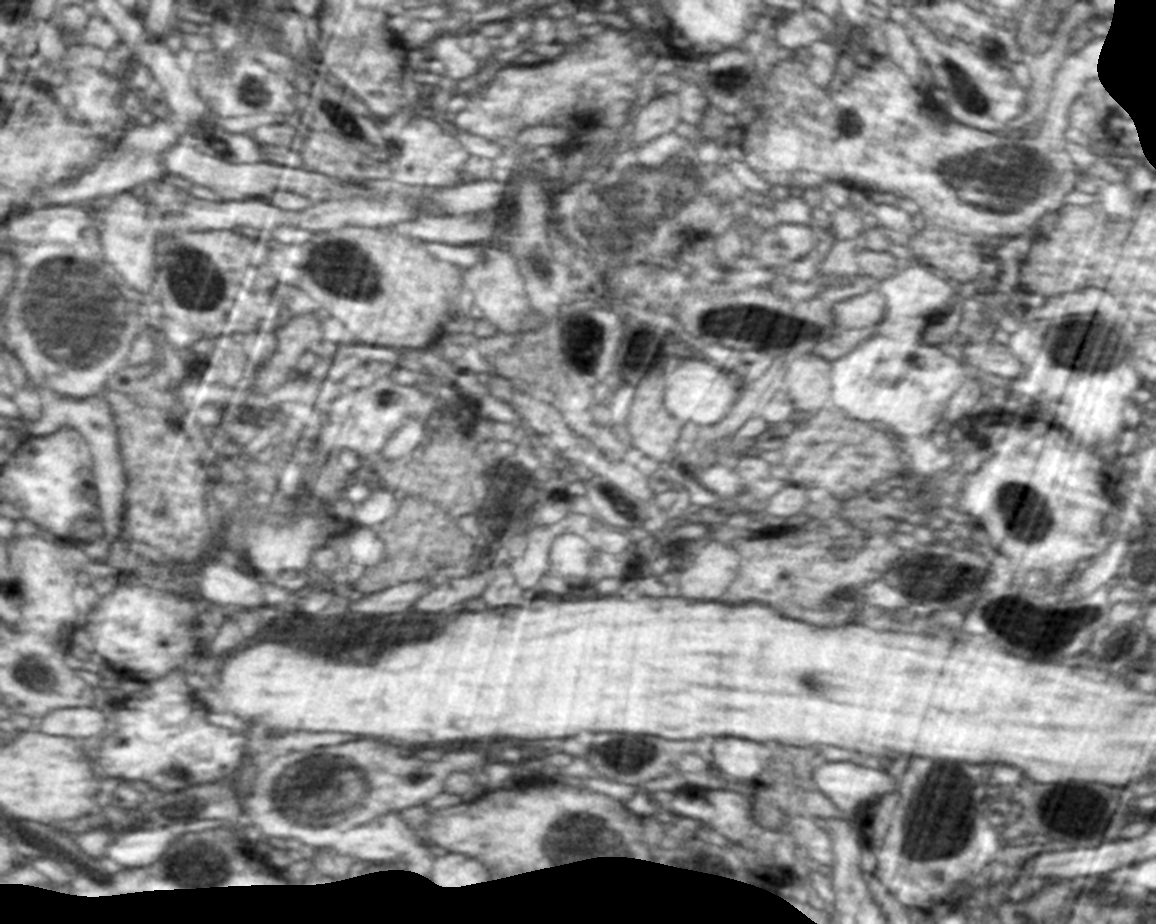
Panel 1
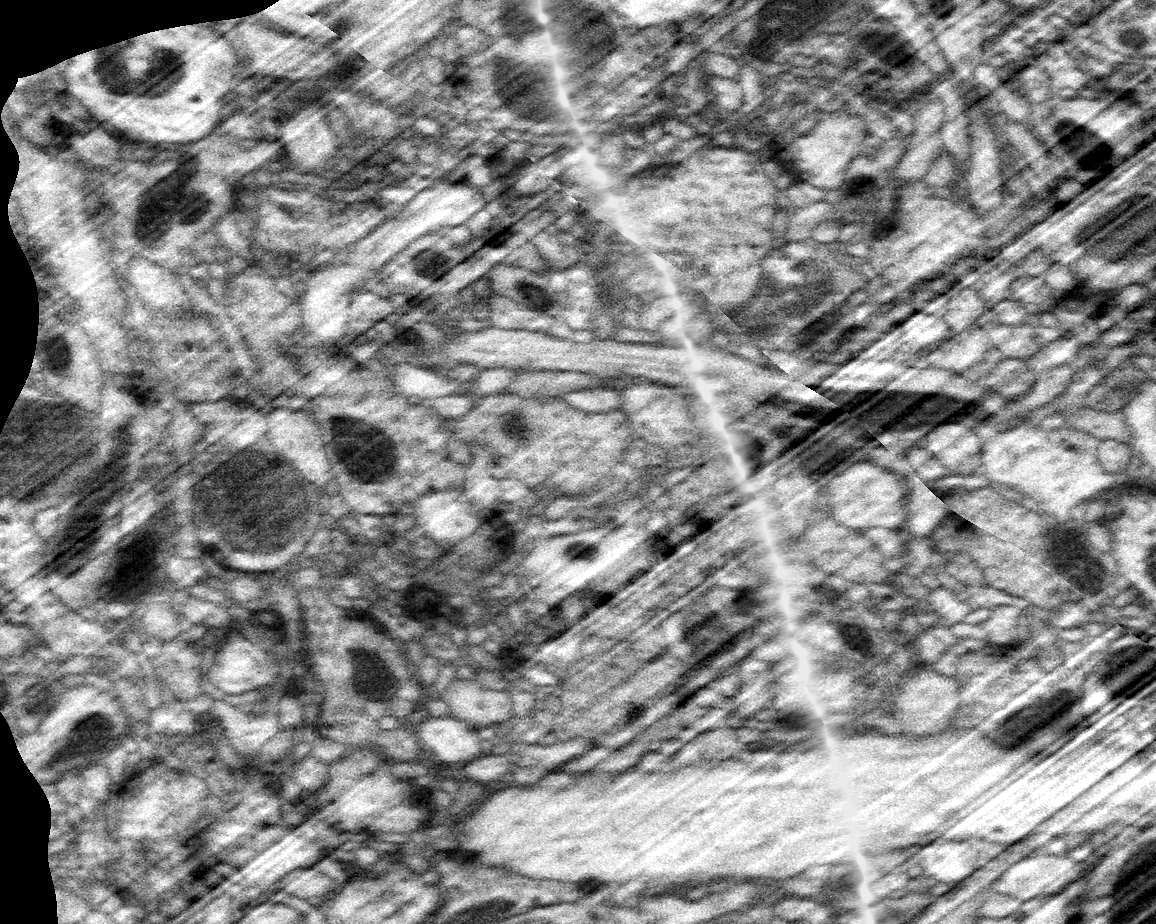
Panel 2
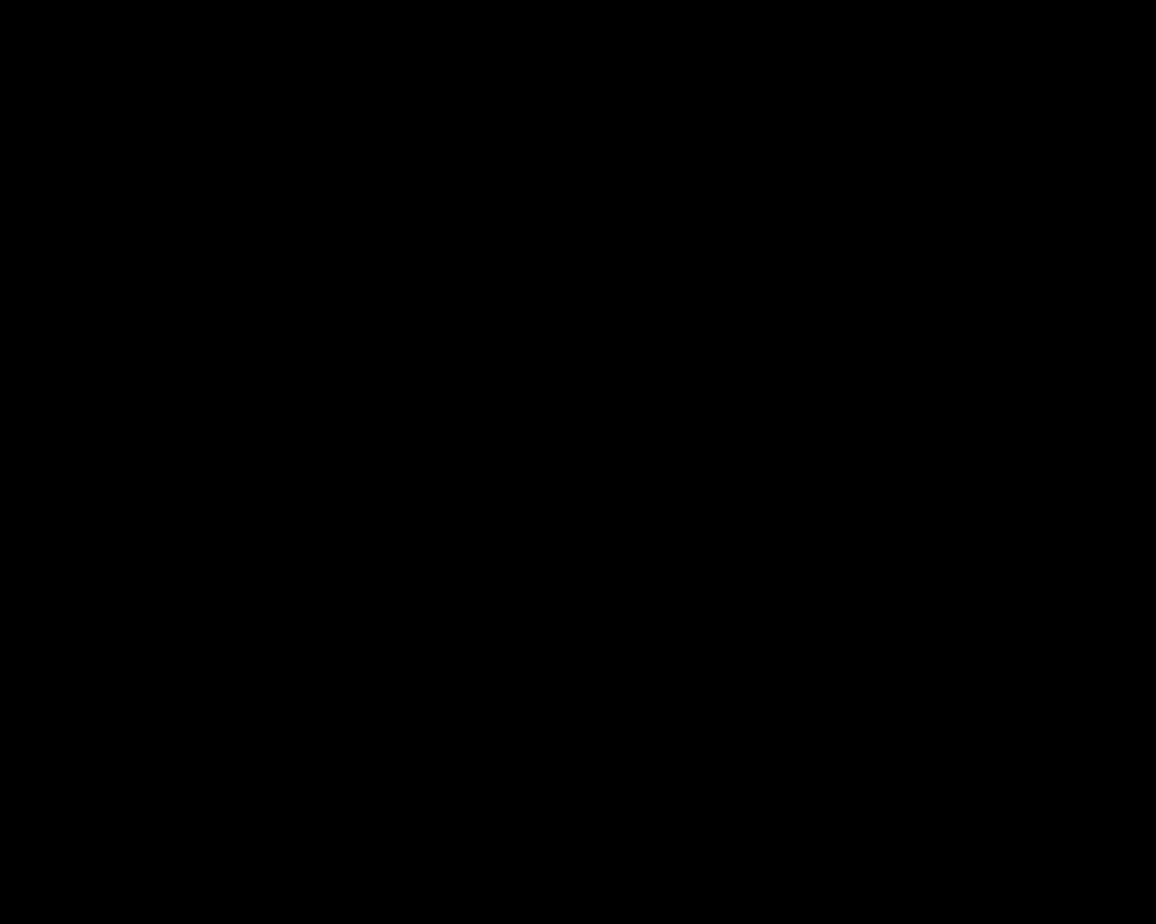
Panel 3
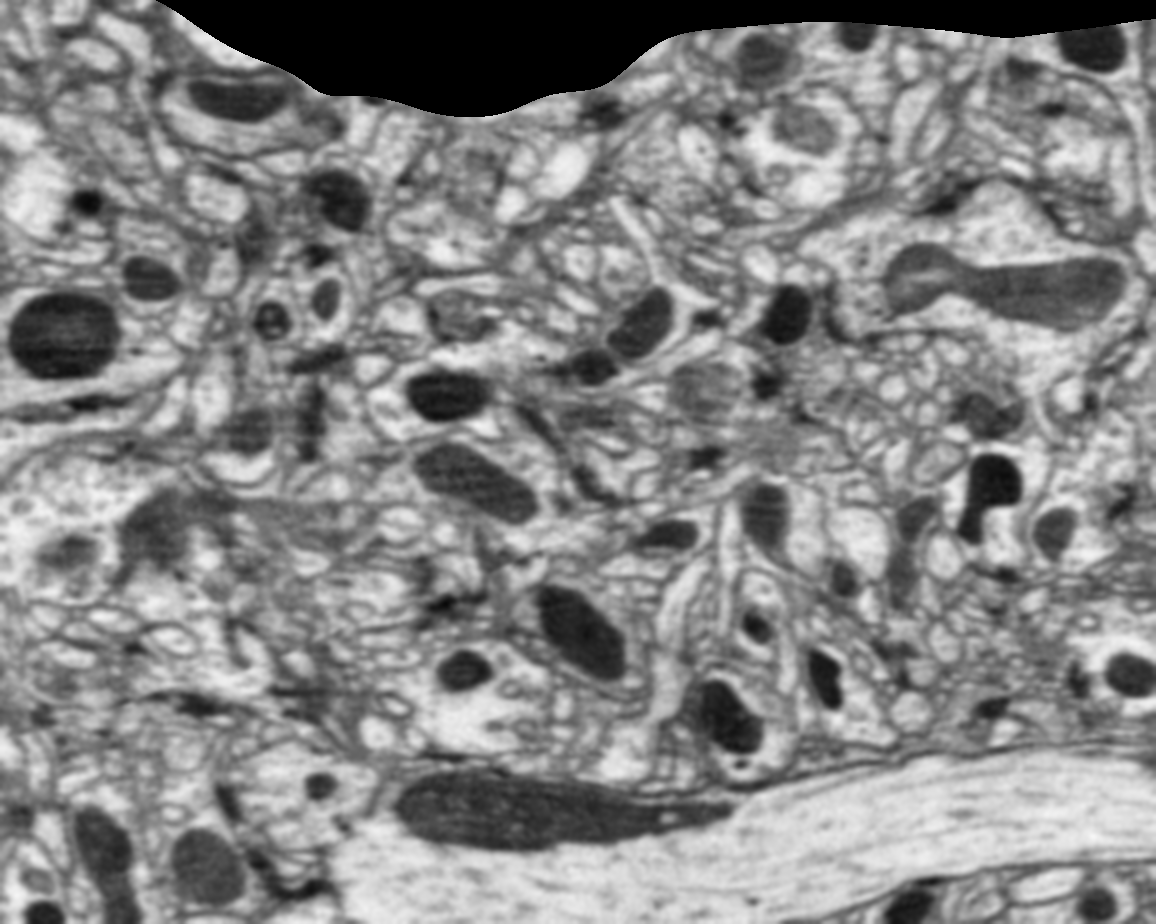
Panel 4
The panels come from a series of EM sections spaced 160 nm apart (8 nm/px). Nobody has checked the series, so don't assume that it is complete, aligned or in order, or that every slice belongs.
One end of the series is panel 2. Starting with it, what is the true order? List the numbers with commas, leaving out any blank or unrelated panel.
2, 1, 4

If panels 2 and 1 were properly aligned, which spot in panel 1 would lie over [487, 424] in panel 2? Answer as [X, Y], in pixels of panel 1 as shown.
[316, 260]

